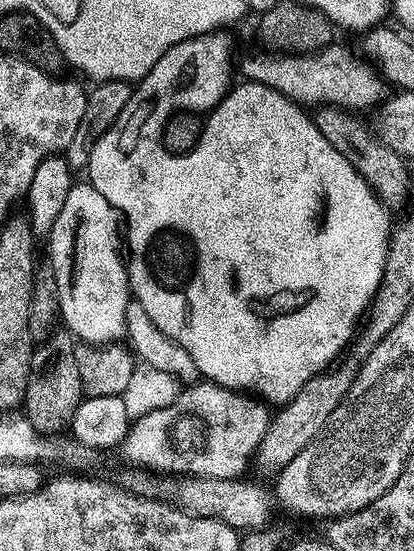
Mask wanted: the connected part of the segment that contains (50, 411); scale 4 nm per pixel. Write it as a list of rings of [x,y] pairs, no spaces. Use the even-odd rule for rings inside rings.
[[[57,330],[33,351],[22,412],[45,435],[63,433],[71,425],[80,401],[85,399],[82,377],[78,374],[78,362],[74,359],[76,345],[77,341],[71,332]]]

